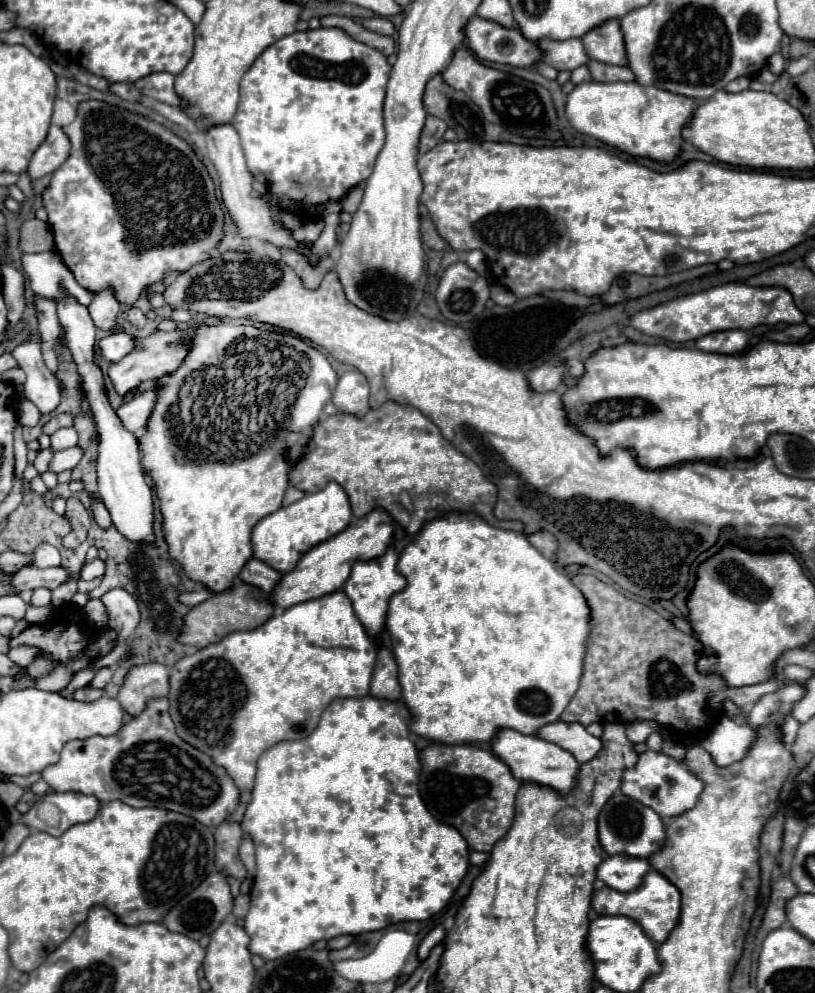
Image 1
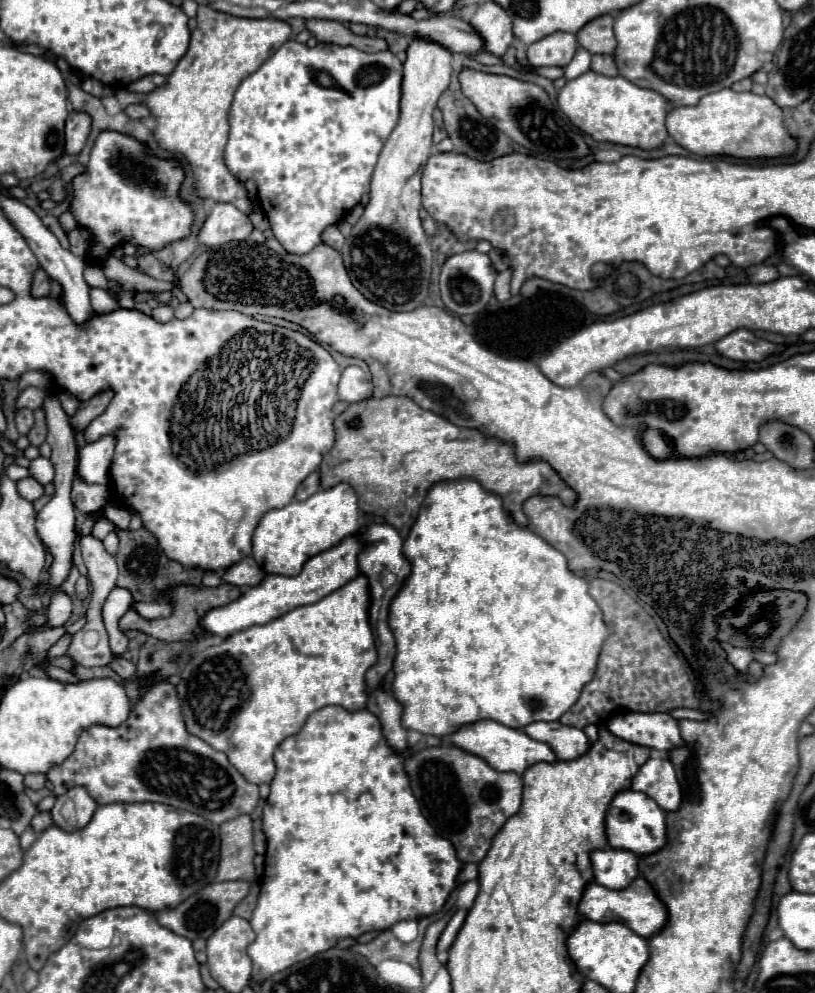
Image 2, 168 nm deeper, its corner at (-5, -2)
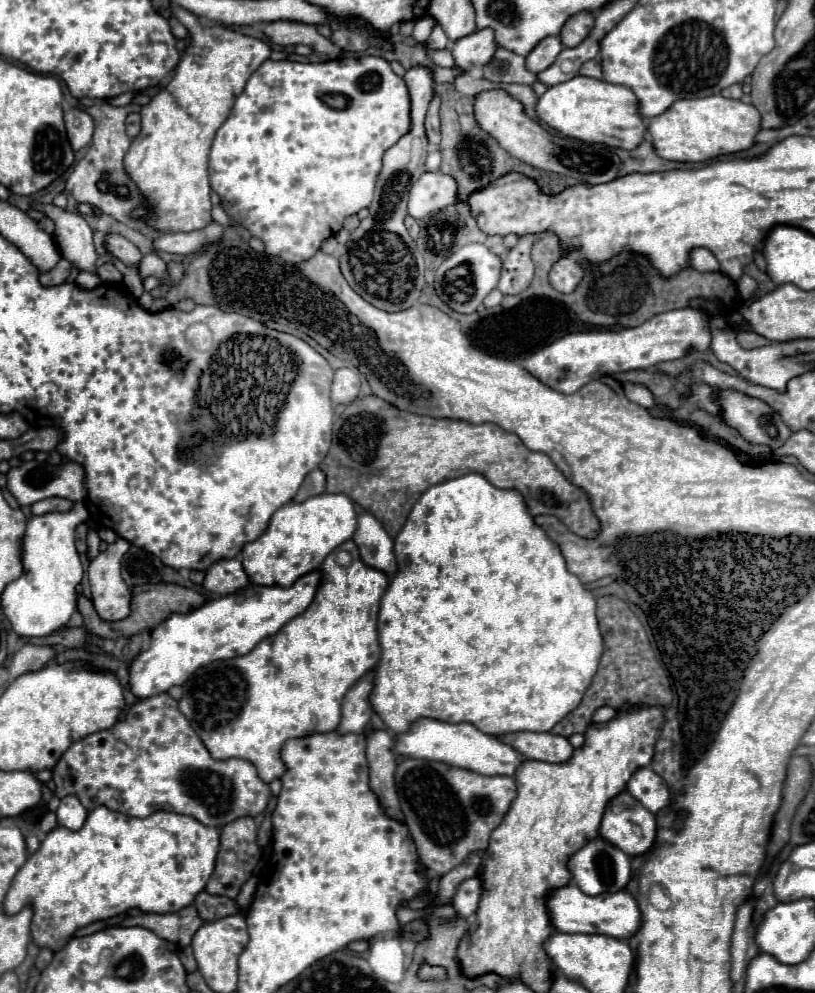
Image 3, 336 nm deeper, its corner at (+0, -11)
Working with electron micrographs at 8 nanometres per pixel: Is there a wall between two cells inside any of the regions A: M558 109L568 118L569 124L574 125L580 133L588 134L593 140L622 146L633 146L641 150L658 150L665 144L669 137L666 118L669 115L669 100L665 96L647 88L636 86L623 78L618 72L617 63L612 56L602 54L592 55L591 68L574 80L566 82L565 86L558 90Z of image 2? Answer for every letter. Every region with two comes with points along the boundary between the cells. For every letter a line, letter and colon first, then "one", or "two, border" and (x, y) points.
A: two, border (589, 69), (603, 75), (619, 75)

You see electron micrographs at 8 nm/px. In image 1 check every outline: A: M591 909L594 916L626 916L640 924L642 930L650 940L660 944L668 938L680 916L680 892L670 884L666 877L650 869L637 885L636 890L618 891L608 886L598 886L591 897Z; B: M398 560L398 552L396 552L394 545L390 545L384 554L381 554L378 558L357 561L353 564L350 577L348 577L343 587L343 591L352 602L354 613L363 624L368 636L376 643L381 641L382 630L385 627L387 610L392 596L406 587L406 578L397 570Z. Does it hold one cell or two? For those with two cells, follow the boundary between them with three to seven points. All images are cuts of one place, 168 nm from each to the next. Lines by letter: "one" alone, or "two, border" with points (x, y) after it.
A: one
B: one

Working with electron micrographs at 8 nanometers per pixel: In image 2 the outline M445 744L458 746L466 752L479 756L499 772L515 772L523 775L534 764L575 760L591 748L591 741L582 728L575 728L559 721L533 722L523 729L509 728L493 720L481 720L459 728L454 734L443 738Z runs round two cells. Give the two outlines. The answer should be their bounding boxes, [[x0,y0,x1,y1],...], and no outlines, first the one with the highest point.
[[443,720,558,775],[522,721,591,761]]

